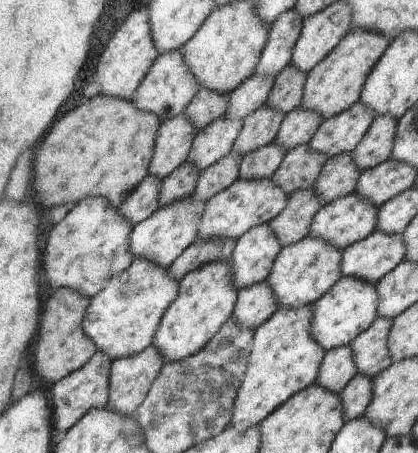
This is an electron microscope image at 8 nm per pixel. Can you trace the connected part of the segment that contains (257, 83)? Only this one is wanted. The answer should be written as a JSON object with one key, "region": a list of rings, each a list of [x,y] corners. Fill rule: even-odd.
{"region":[[[254,71],[236,89],[229,93],[229,106],[226,114],[243,119],[251,114],[252,110],[258,109],[267,103],[274,78]]]}

